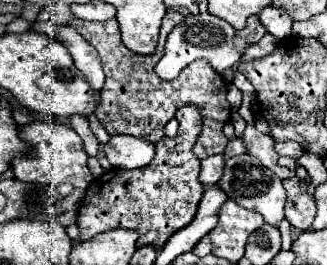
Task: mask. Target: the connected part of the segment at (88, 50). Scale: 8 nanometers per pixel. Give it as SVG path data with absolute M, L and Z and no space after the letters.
M34 21L32 31L48 33L48 35L56 37L70 51L70 55L74 57L76 67L86 75L90 85L96 91L102 87L104 73L102 73L102 67L100 67L100 55L96 55L96 49L80 33L76 33L76 29L72 29L68 25L54 25L54 23Z

